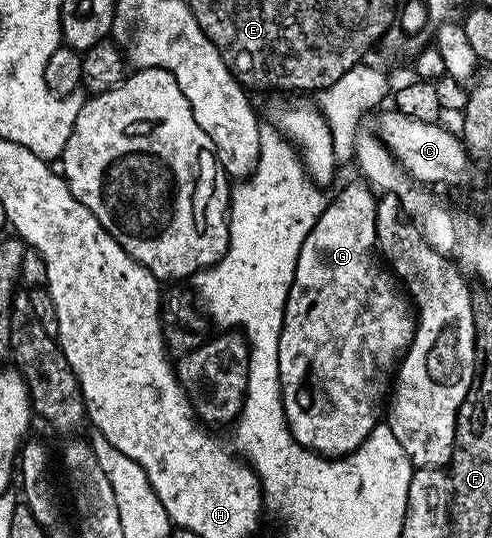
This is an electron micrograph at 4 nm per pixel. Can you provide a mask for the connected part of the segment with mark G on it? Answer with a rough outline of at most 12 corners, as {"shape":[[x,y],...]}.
{"shape":[[378,196],[326,202],[279,337],[293,439],[349,455],[417,332]]}

